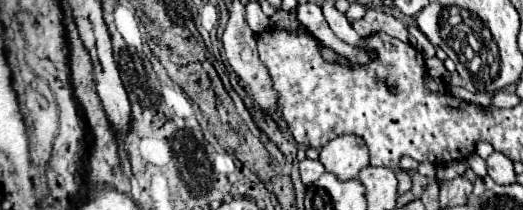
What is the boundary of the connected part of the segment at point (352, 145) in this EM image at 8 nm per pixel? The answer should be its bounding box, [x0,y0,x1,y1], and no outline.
[320,134,368,180]

